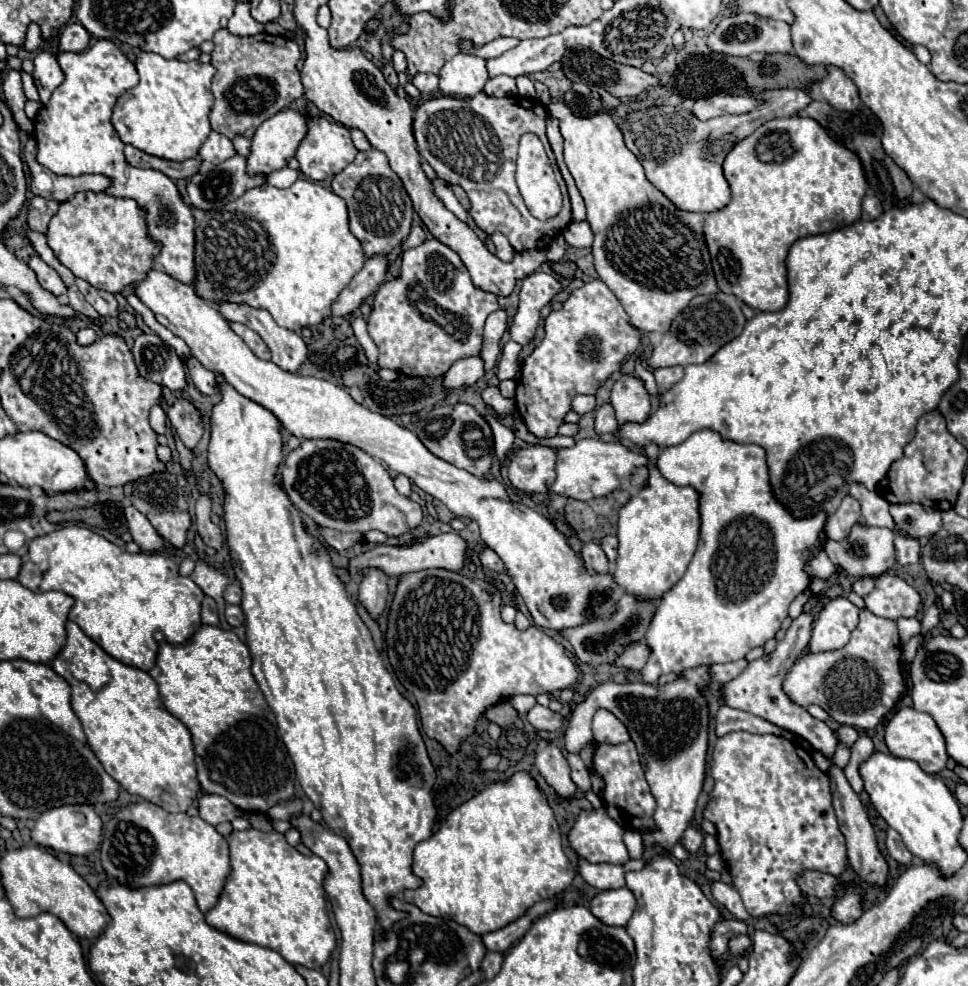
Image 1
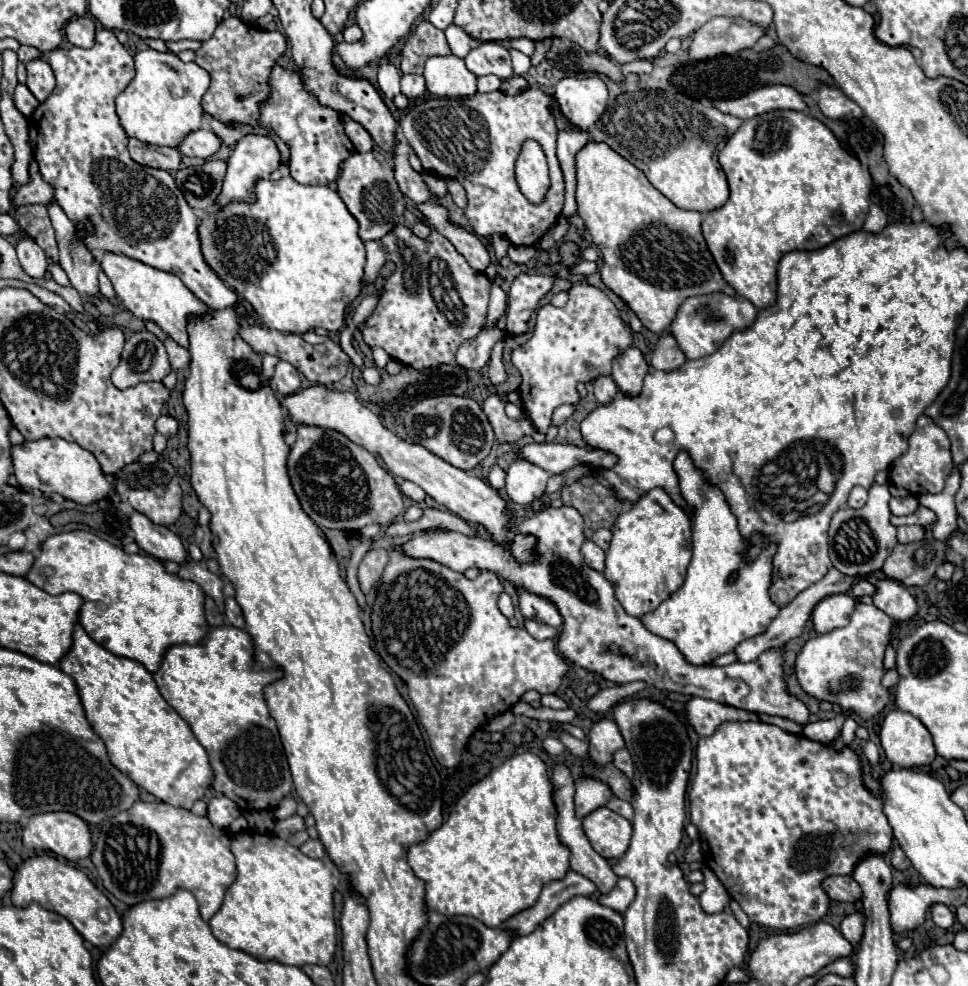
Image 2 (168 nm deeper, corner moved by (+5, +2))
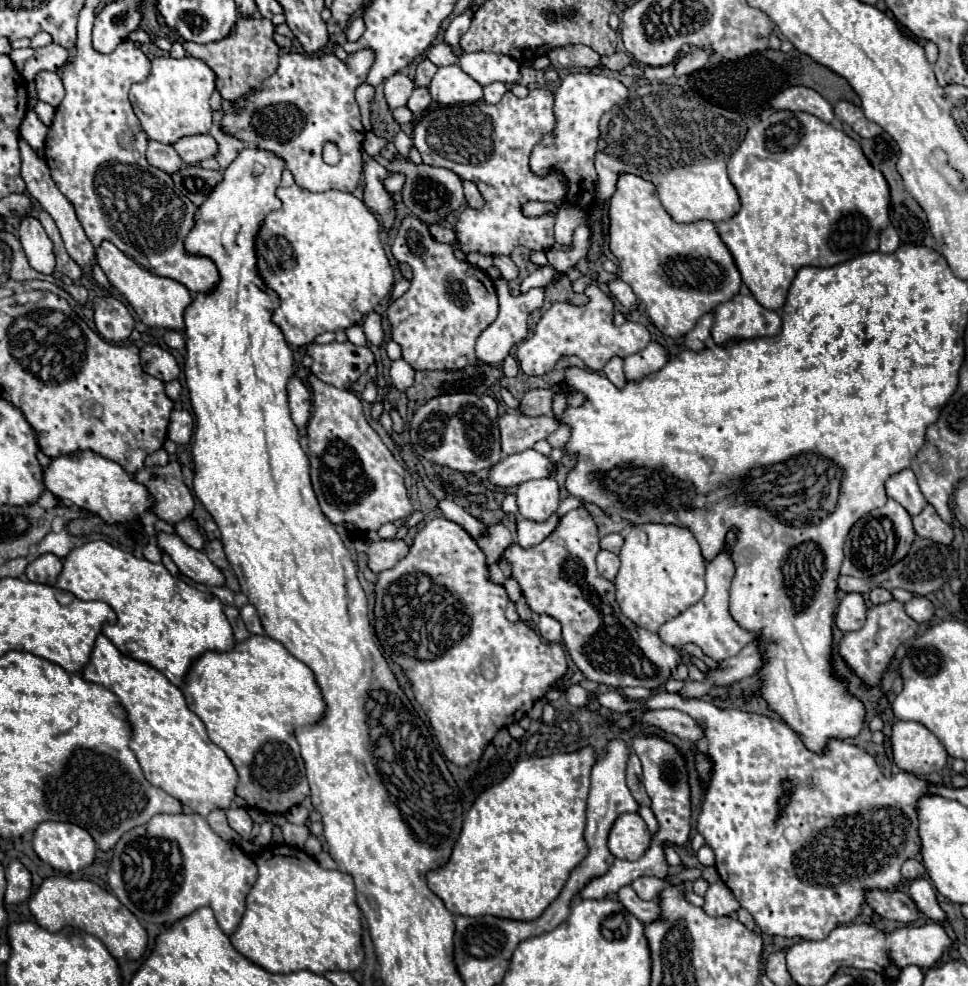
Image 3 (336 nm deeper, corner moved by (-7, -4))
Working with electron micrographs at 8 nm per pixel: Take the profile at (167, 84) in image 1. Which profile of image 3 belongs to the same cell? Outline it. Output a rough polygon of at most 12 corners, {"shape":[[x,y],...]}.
{"shape":[[192,56],[152,60],[130,102],[150,140],[212,128],[214,72]]}

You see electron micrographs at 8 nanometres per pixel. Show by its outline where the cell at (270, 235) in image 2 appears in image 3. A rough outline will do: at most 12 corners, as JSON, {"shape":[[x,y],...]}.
{"shape":[[278,188],[254,240],[290,346],[390,294],[360,198]]}

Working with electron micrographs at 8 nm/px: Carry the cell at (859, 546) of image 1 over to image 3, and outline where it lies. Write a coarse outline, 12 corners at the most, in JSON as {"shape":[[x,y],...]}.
{"shape":[[896,500],[852,526],[842,574],[870,578],[908,554],[914,528]]}

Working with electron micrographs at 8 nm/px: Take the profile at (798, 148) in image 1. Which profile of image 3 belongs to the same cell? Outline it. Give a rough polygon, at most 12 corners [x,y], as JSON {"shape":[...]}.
{"shape":[[806,112],[758,120],[716,224],[758,304],[878,250],[890,192]]}

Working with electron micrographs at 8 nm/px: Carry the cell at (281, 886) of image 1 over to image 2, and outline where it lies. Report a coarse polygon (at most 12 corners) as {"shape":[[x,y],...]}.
{"shape":[[232,838],[238,876],[210,920],[262,962],[330,964],[330,858]]}

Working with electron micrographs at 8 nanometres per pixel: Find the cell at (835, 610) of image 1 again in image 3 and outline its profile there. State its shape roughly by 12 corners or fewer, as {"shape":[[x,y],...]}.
{"shape":[[842,596],[834,616],[838,630],[860,630],[866,620],[864,598]]}

